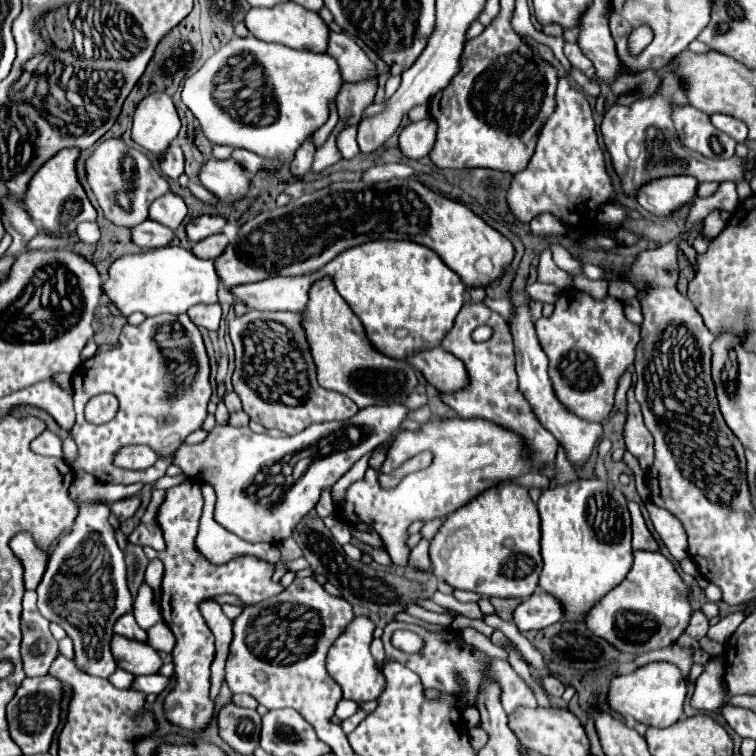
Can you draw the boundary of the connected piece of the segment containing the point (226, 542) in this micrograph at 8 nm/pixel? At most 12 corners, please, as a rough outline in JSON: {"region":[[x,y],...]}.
{"region":[[201,486],[197,550],[213,564],[251,554],[279,560],[277,546],[247,544],[213,518],[215,492]]}

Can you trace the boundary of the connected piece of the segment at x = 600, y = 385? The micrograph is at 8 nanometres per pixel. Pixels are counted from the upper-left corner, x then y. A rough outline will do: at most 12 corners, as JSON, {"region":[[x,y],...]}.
{"region":[[563,292],[535,322],[557,400],[613,410],[639,330],[619,300]]}

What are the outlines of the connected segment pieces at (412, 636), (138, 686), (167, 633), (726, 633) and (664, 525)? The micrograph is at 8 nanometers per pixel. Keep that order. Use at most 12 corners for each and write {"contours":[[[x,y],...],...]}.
{"contours":[[[399,630],[393,646],[405,652],[417,652],[423,640],[415,632]],[[136,676],[132,689],[158,695],[167,688],[168,677]],[[165,622],[147,630],[149,644],[159,652],[171,652],[175,644],[173,632]],[[743,610],[722,618],[707,636],[724,644],[745,617]],[[653,502],[651,522],[673,558],[687,556],[687,536],[679,520]]]}

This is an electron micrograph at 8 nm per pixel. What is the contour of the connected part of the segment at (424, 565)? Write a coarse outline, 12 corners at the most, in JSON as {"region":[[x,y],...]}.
{"region":[[421,540],[409,554],[411,568],[429,570],[429,540]]}

